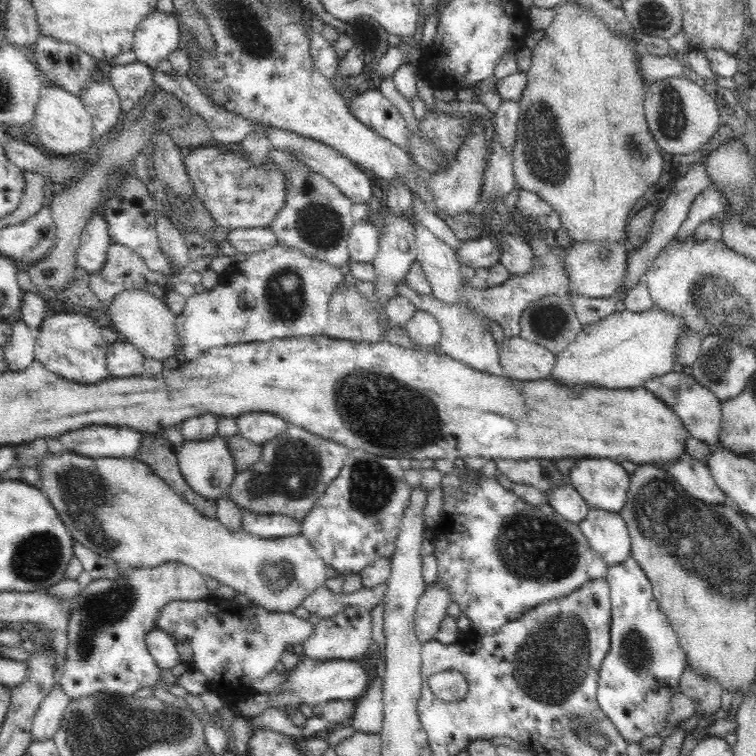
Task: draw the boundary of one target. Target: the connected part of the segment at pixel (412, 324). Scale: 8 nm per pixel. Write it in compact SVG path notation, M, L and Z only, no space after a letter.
M416 310L414 316L405 325L404 330L412 343L424 351L436 347L442 334L440 322L423 310Z

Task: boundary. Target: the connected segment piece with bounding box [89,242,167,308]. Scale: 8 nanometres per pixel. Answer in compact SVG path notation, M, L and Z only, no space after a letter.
M113 242L108 245L106 260L102 268L90 275L89 288L106 308L112 302L113 296L128 289L138 288L152 293L155 297L164 297L166 296L166 279L164 273L150 270L144 259L131 248Z

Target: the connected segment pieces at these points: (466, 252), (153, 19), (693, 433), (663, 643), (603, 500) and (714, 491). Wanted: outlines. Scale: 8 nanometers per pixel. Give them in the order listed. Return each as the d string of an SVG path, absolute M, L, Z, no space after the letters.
M483 236L462 242L454 251L456 251L458 266L468 264L477 269L496 266L502 256L500 243L492 241L492 237Z
M156 11L145 16L136 27L133 51L138 61L156 67L160 60L178 48L181 23L175 12Z
M670 371L664 375L649 378L645 380L643 387L654 393L662 403L666 403L666 407L670 407L676 413L689 436L704 442L711 451L719 446L723 402L718 401L718 397L710 392L710 388L696 382L686 371Z
M632 555L620 564L609 567L605 579L610 587L611 600L610 648L598 672L596 700L602 714L614 723L622 738L628 744L640 744L644 737L658 735L667 726L666 717L671 709L670 698L681 693L679 680L686 668L686 654L678 644L667 616L654 598L652 583Z
M583 457L570 470L571 487L592 508L619 513L626 504L631 473L612 459Z
M685 453L679 459L666 463L662 468L675 478L688 496L708 506L729 503L726 495L713 480L706 460L692 458Z

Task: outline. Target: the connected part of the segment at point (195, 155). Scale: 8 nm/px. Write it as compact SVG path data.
M202 145L184 152L183 163L196 197L204 203L216 225L235 228L266 228L284 206L286 177L274 164L272 153L268 162L254 167L248 155L228 146Z

